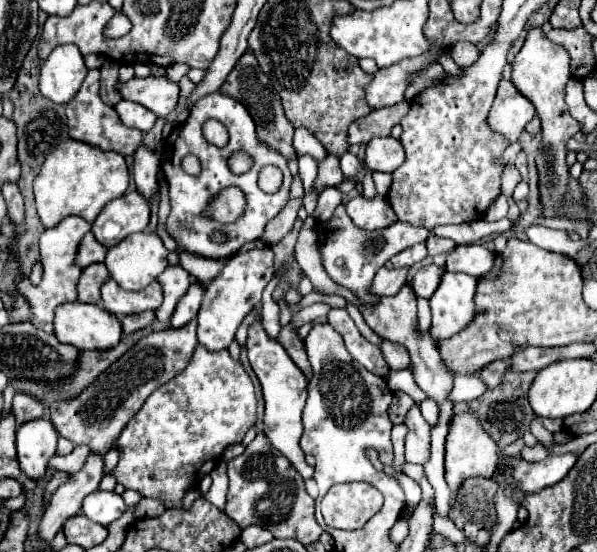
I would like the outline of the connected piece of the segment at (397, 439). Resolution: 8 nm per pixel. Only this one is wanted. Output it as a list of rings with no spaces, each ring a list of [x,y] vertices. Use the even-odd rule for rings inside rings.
[[[404,423],[393,426],[391,440],[394,450],[393,468],[397,474],[403,474],[403,464],[405,464],[404,445],[408,429]]]

